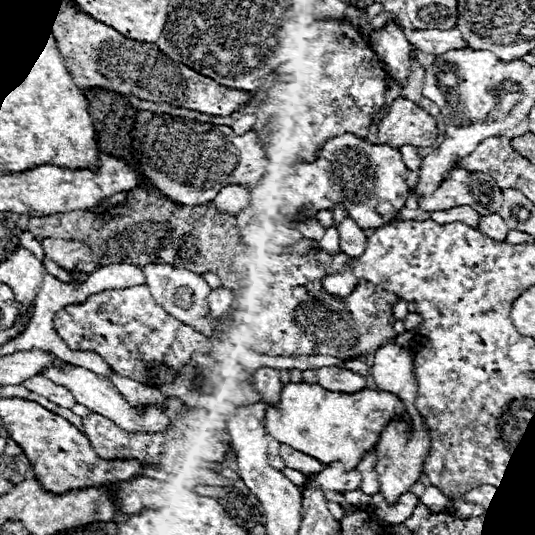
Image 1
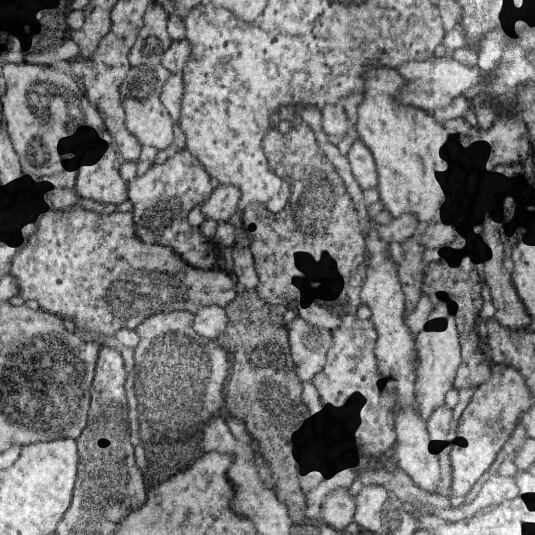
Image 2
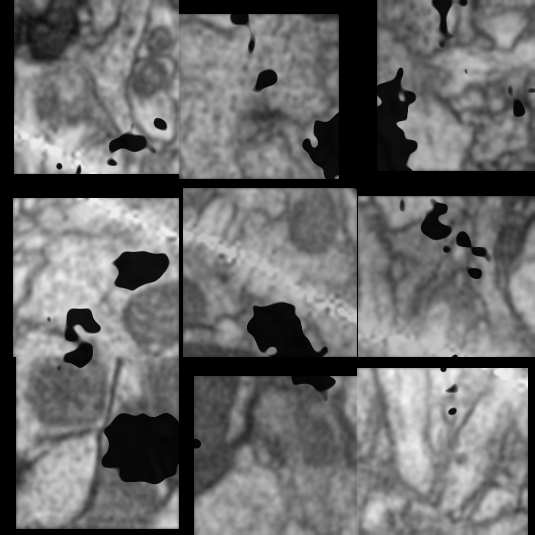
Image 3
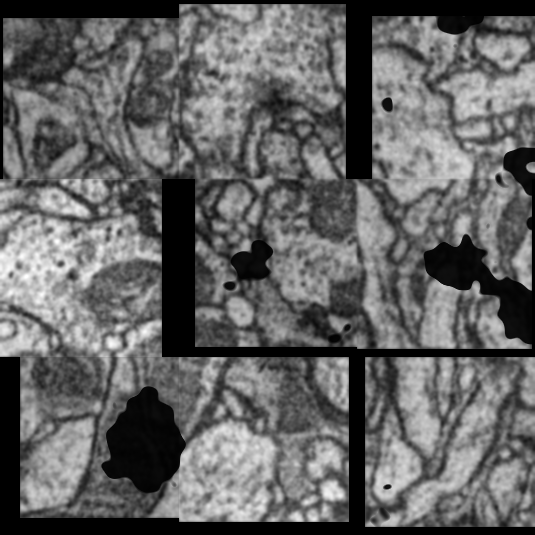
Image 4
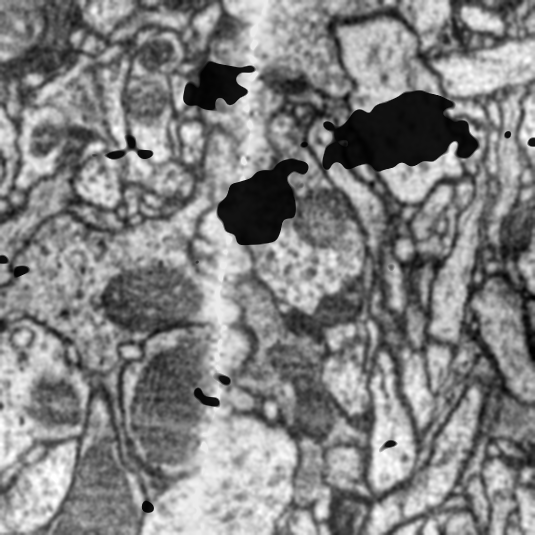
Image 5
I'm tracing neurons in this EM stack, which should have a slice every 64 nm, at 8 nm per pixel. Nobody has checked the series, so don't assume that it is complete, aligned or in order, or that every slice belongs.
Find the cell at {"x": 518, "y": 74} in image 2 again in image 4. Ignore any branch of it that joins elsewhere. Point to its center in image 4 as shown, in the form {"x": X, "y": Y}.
{"x": 511, "y": 121}

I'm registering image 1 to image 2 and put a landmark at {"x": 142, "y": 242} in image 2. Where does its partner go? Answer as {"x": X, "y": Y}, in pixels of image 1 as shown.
{"x": 331, "y": 146}

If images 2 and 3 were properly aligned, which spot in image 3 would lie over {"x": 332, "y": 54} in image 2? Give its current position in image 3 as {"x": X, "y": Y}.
{"x": 307, "y": 65}

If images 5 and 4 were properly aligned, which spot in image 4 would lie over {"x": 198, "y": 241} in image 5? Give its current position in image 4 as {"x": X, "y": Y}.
{"x": 214, "y": 223}

